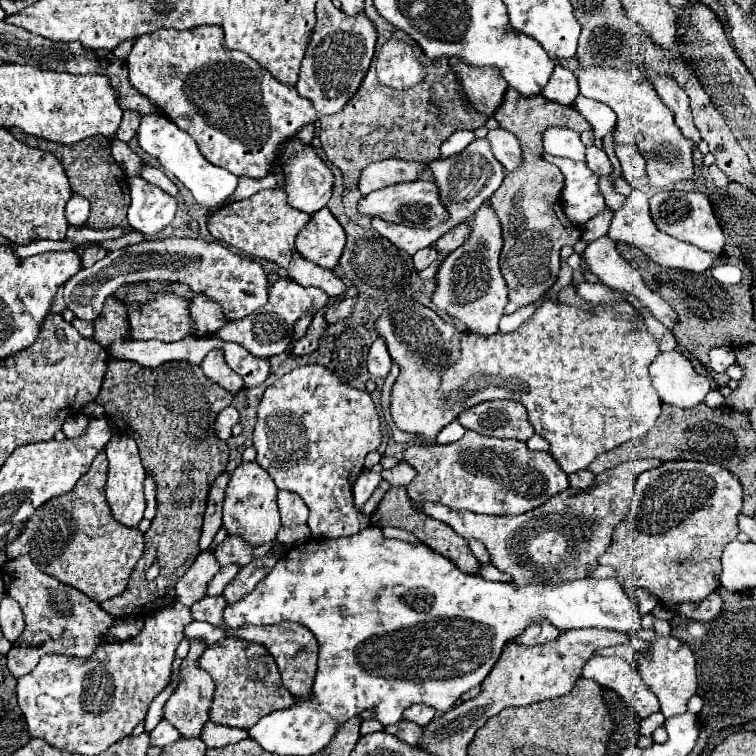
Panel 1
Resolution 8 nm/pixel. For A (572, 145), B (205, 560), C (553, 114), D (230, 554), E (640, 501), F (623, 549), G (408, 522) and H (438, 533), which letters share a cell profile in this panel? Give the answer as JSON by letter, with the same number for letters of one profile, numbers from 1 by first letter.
{"A":1,"B":2,"C":3,"D":4,"E":5,"F":5,"G":6,"H":6}

